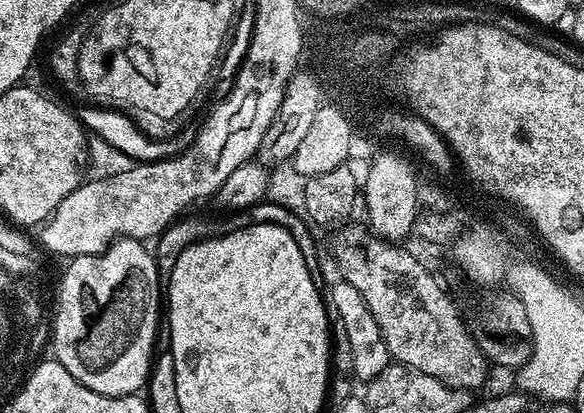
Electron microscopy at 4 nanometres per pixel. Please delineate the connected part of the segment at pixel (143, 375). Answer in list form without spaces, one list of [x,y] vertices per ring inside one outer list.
[[[123,237],[114,240],[105,251],[99,255],[82,255],[80,267],[86,269],[88,285],[94,281],[96,293],[100,291],[100,305],[98,299],[86,307],[62,307],[55,304],[52,315],[52,351],[53,358],[58,360],[76,381],[83,383],[101,395],[136,395],[147,386],[150,378],[152,360],[155,358],[154,338],[158,335],[158,302],[163,302],[164,291],[158,288],[160,276],[158,274],[158,260],[141,239]]]

